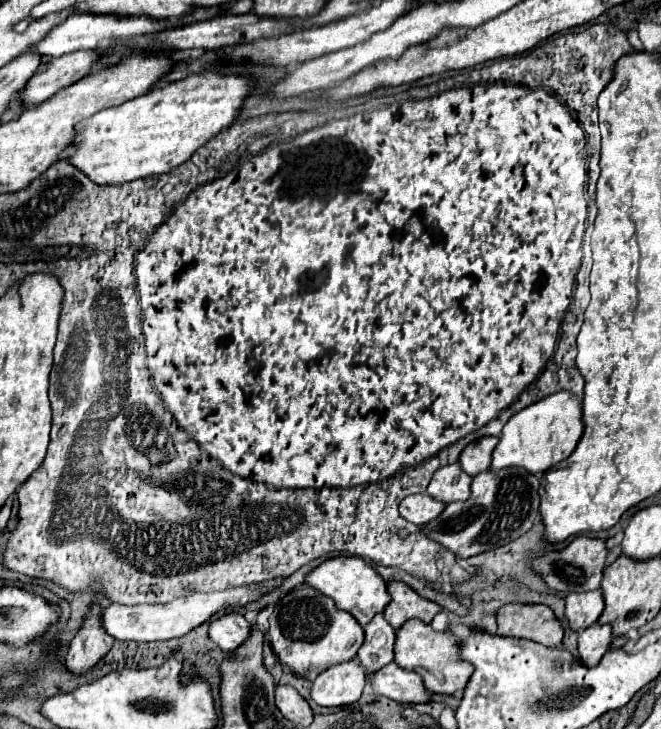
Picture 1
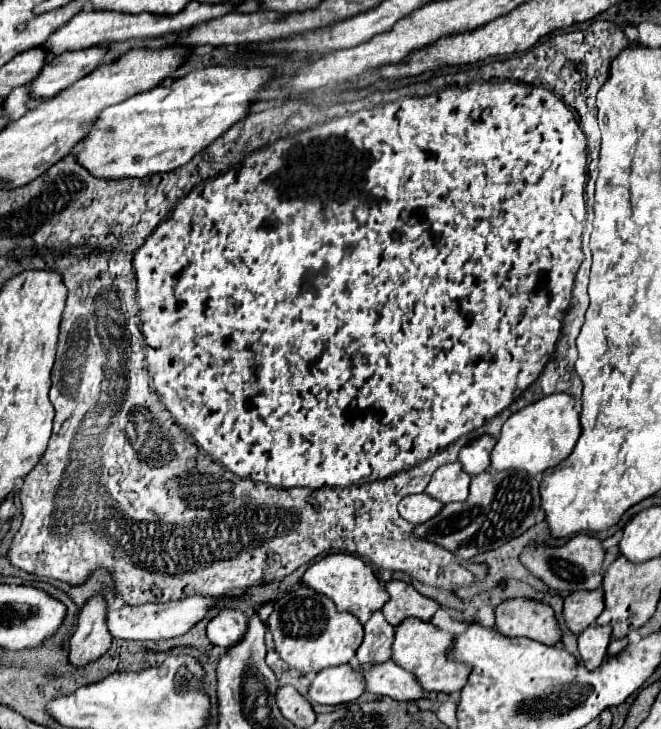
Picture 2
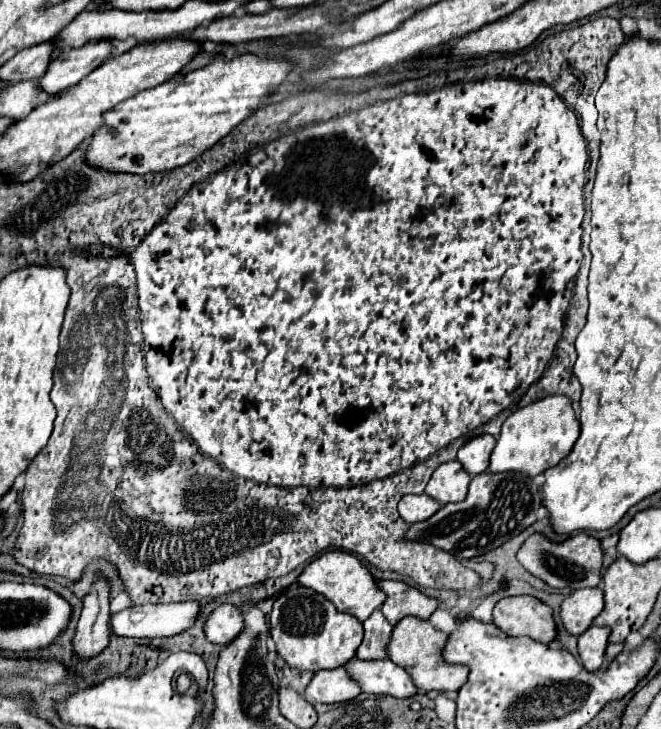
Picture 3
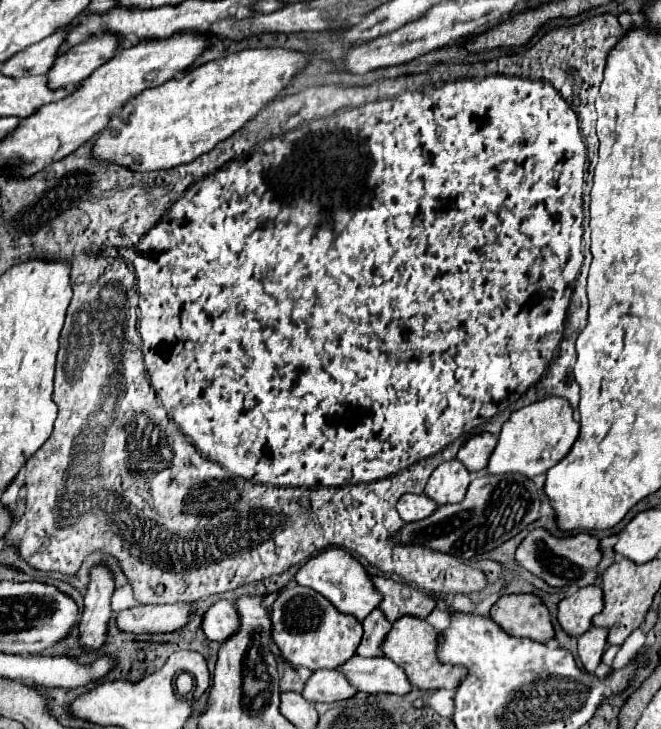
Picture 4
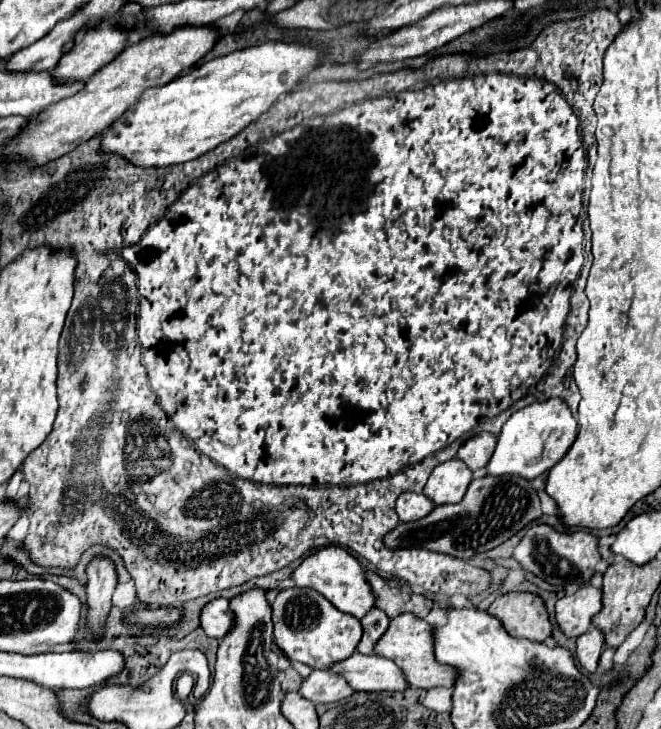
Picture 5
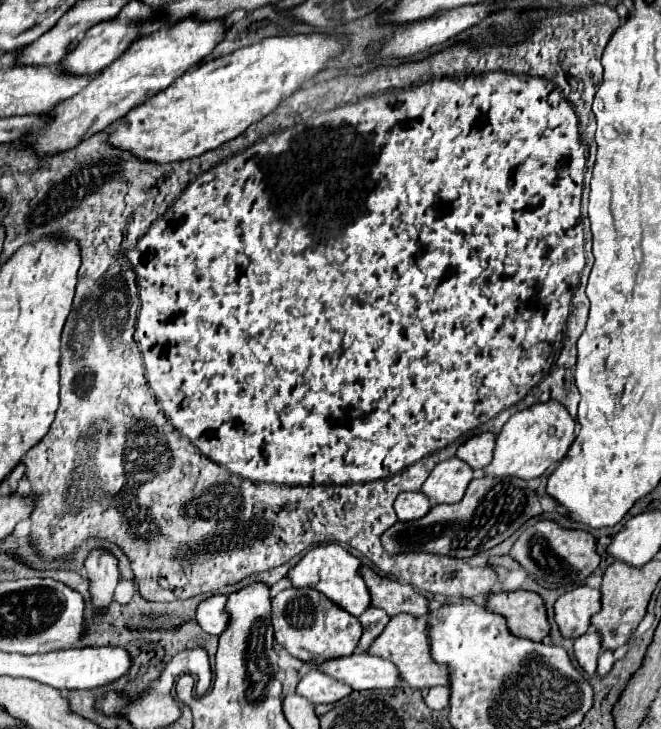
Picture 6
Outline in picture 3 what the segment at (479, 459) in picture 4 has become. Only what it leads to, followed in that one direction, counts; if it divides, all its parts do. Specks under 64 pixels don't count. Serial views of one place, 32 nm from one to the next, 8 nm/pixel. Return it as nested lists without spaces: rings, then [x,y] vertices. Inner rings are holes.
[[[480,434],[470,438],[458,452],[458,460],[462,462],[468,474],[480,474],[488,468],[488,460],[492,448],[496,446],[496,438],[490,434]]]

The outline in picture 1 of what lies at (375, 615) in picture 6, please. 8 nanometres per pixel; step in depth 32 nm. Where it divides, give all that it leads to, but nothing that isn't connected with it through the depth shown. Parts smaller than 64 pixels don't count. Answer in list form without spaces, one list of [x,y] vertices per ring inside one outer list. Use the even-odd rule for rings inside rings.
[[[376,614],[372,622],[364,626],[364,632],[366,640],[358,650],[358,660],[372,674],[394,660],[392,646],[396,640],[396,630],[384,620],[382,614]]]

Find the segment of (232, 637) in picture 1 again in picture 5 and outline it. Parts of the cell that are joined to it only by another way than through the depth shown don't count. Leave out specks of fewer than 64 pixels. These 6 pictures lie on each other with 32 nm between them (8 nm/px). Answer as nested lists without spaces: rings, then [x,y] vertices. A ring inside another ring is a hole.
[[[226,598],[210,600],[200,610],[200,626],[212,638],[224,636],[232,628],[232,612],[228,608],[228,600]]]

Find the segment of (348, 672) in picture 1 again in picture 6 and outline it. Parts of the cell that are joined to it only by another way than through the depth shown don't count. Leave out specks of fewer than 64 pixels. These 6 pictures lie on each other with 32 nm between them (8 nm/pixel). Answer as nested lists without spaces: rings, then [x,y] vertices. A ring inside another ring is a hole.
[[[308,672],[300,678],[296,686],[296,694],[308,698],[312,704],[324,704],[324,702],[338,702],[340,698],[348,696],[352,688],[344,682],[338,682],[322,672]]]

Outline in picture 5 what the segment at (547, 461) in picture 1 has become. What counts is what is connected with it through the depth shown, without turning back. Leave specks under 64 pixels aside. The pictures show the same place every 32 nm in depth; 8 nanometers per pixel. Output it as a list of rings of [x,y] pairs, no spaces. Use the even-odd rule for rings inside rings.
[[[550,398],[546,402],[530,404],[514,412],[502,426],[494,456],[488,462],[486,470],[490,476],[514,474],[526,480],[534,480],[546,470],[550,470],[554,464],[558,464],[574,440],[576,440],[576,420],[572,418],[568,406],[562,400]]]

